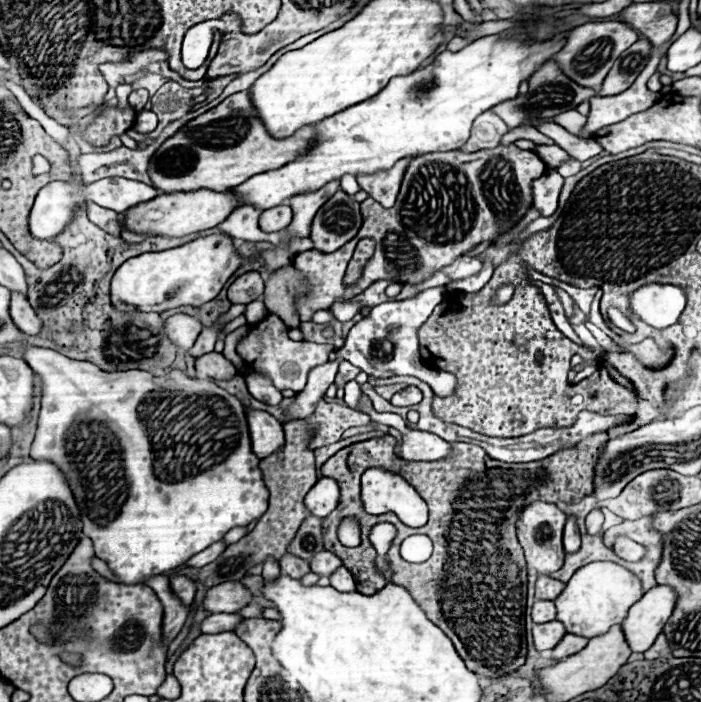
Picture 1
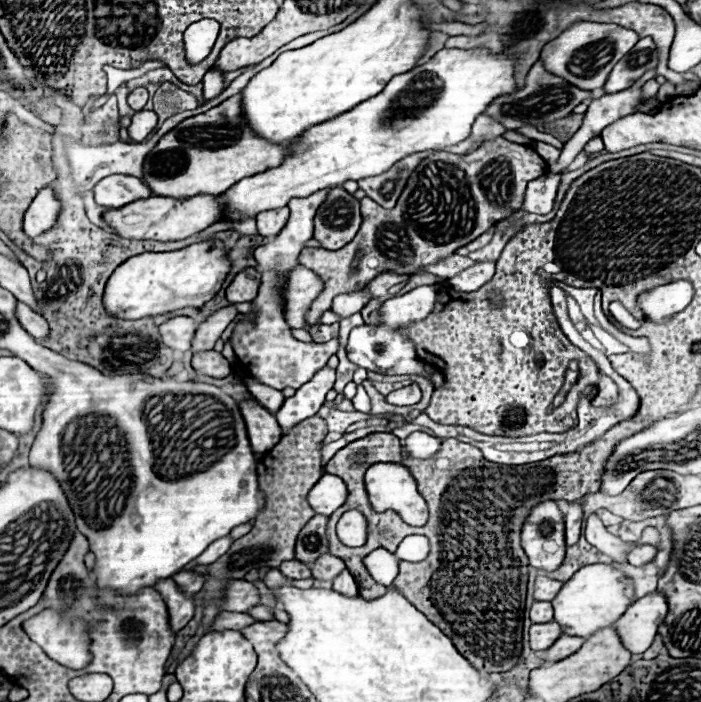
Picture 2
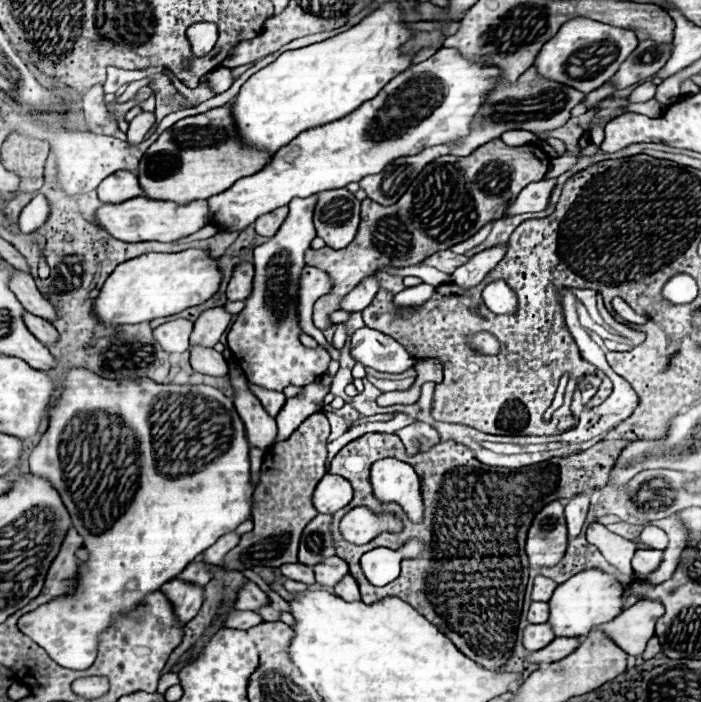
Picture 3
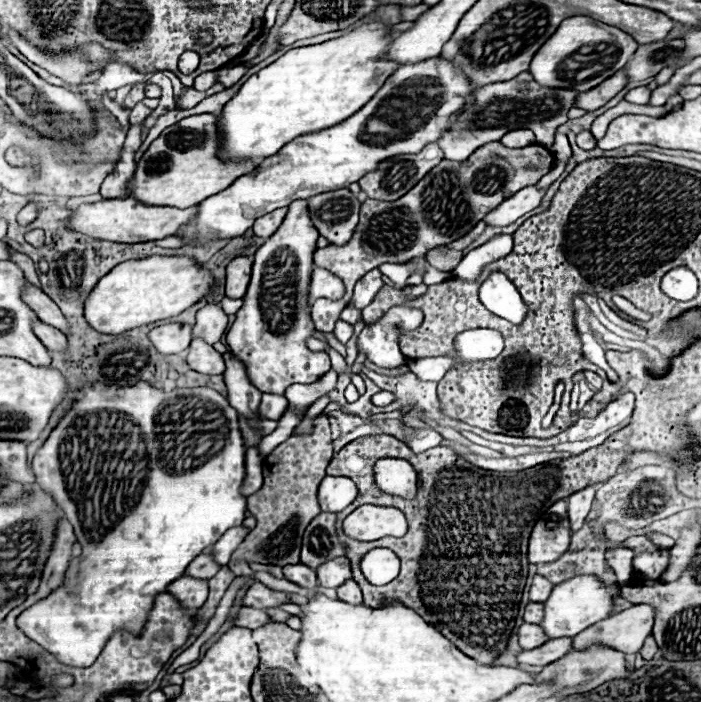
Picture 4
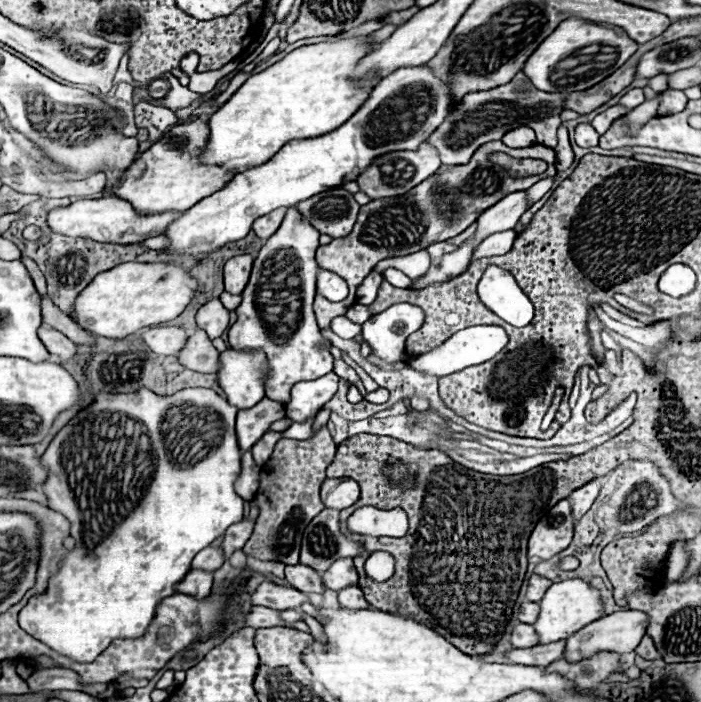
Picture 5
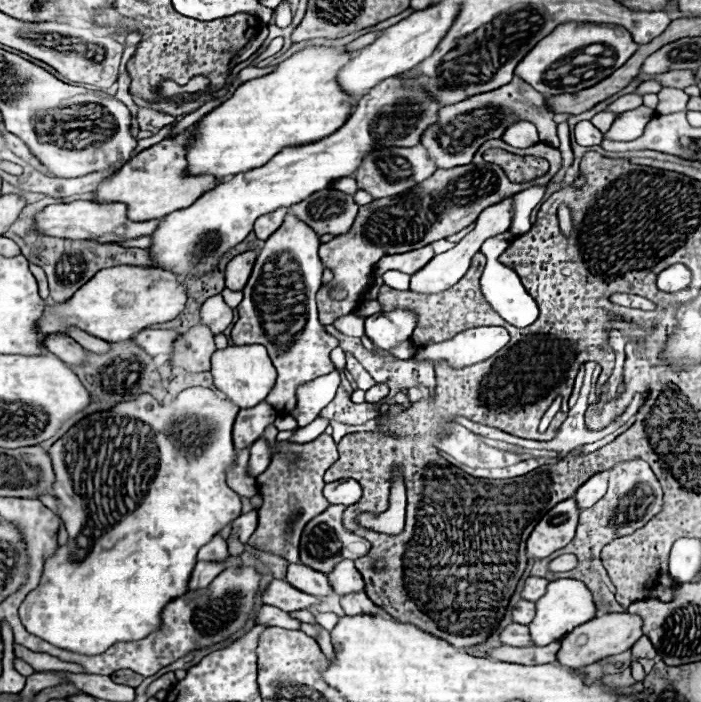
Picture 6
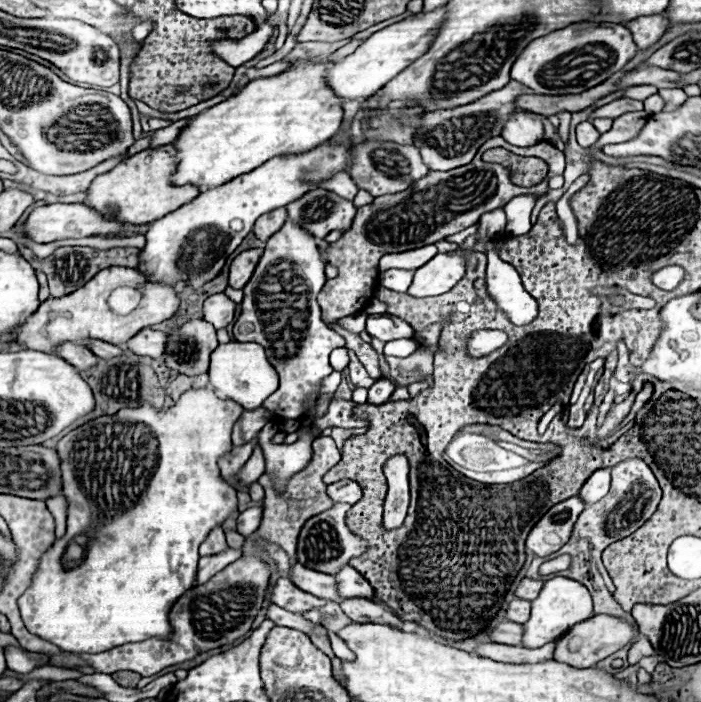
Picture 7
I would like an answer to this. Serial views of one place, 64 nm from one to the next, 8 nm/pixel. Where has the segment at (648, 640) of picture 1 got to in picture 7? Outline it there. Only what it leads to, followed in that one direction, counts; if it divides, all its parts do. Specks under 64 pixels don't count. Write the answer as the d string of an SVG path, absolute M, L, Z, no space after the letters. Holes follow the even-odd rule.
M598 614L598 616L592 616L580 624L572 626L562 638L556 640L554 660L570 664L574 668L588 668L588 666L594 666L596 662L608 658L610 654L618 652L622 646L626 646L632 640L632 636L634 636L634 632L632 632L630 622L626 622L622 618Z

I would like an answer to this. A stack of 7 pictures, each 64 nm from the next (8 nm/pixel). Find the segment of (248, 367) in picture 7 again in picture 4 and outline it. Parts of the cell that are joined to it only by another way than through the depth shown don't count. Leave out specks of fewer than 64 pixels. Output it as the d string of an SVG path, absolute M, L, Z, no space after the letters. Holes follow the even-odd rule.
M232 352L224 354L224 362L226 362L226 372L222 376L224 376L226 388L228 388L228 402L245 418L254 418L254 421L248 422L251 427L262 429L261 440L264 436L272 433L278 423L274 420L269 420L269 423L260 423L261 417L257 410L260 406L262 392L256 386L252 386L248 372L246 372L246 364L238 356L234 356Z

